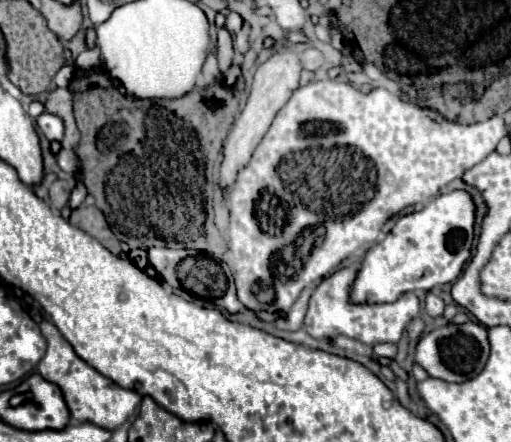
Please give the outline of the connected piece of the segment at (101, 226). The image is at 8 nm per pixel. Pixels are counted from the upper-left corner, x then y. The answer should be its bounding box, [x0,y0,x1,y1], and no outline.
[70,206,120,256]

